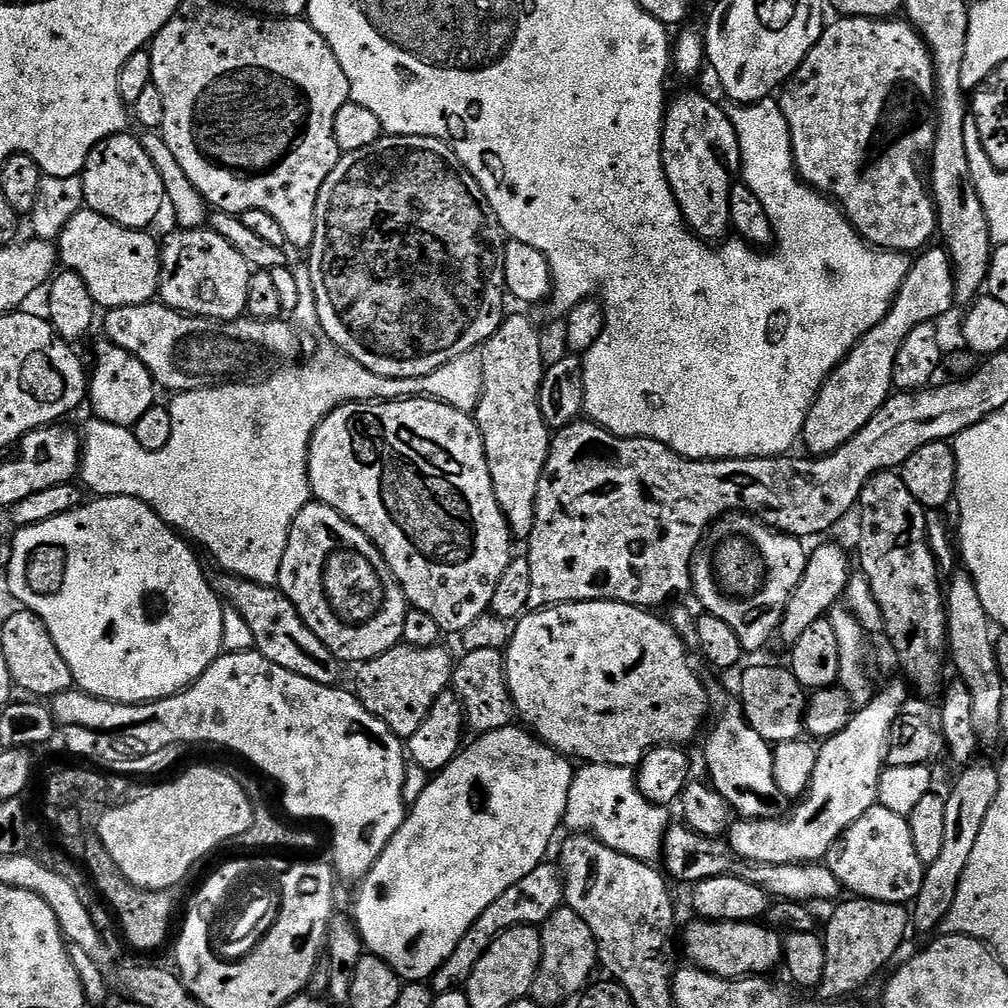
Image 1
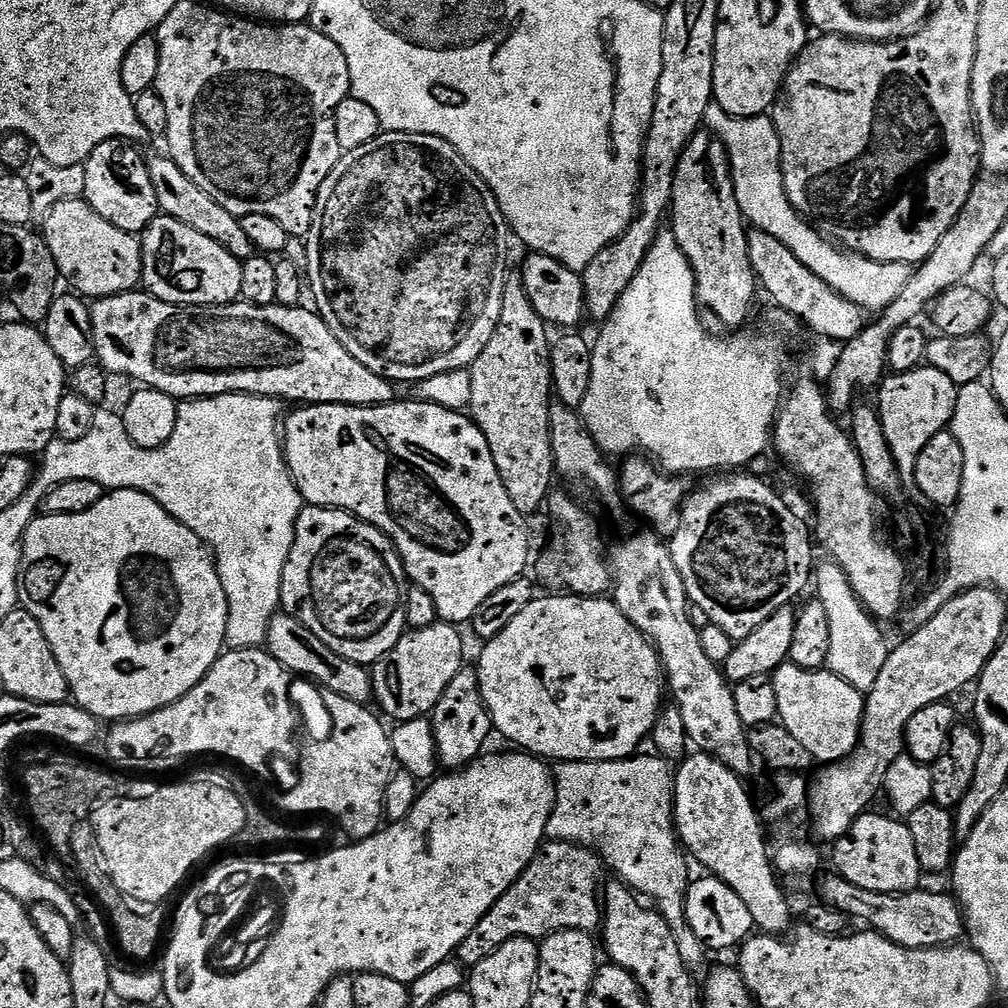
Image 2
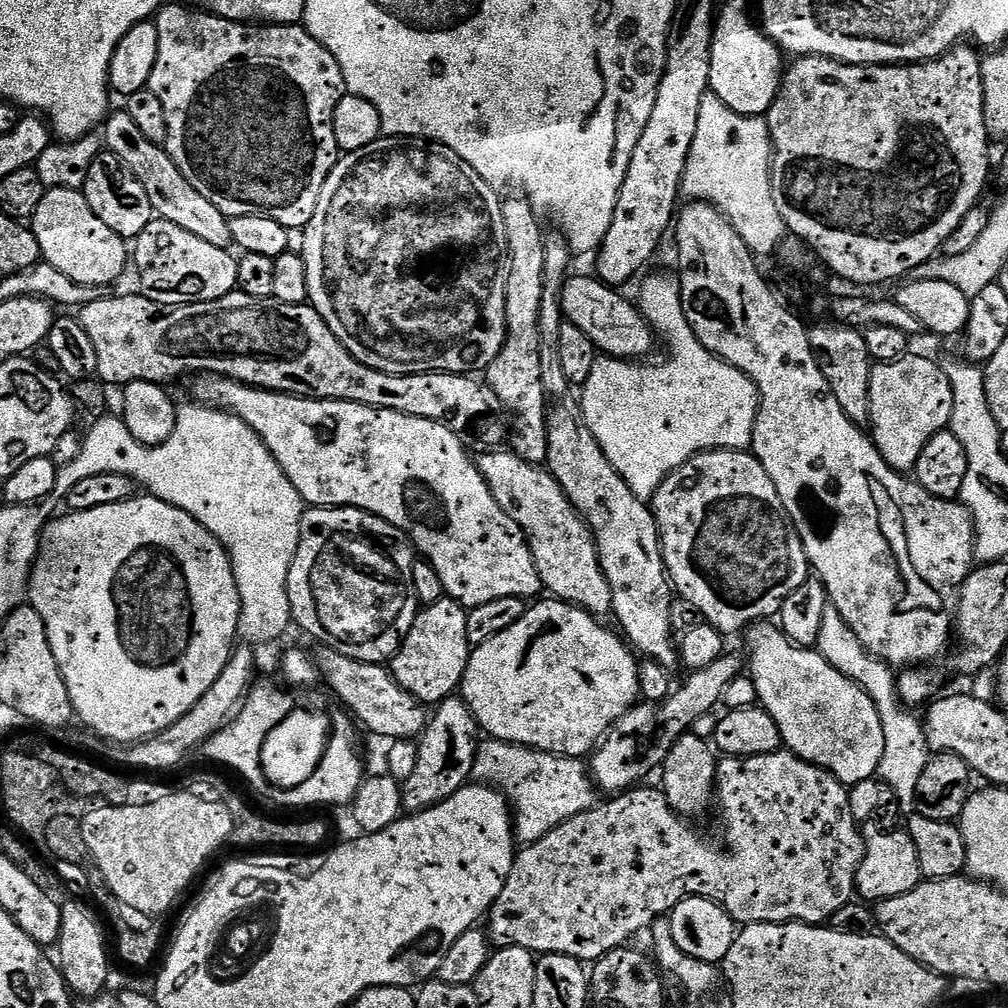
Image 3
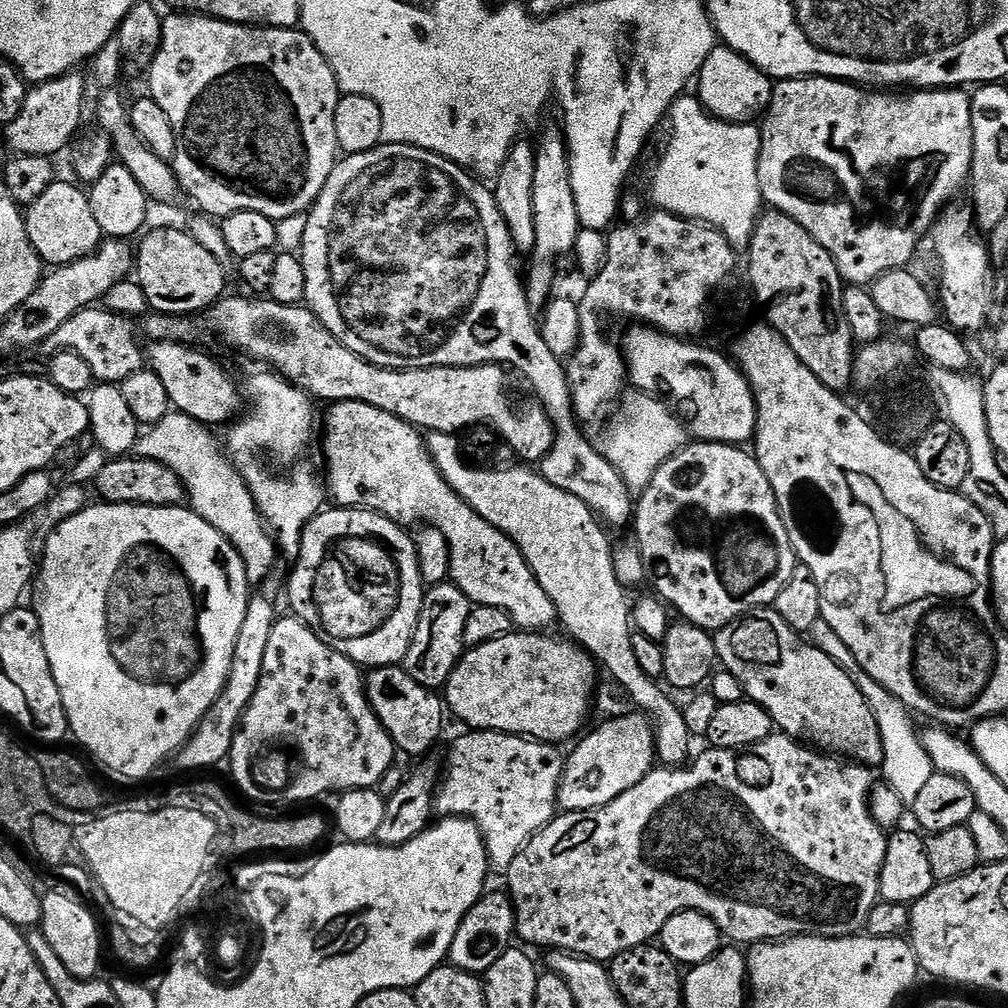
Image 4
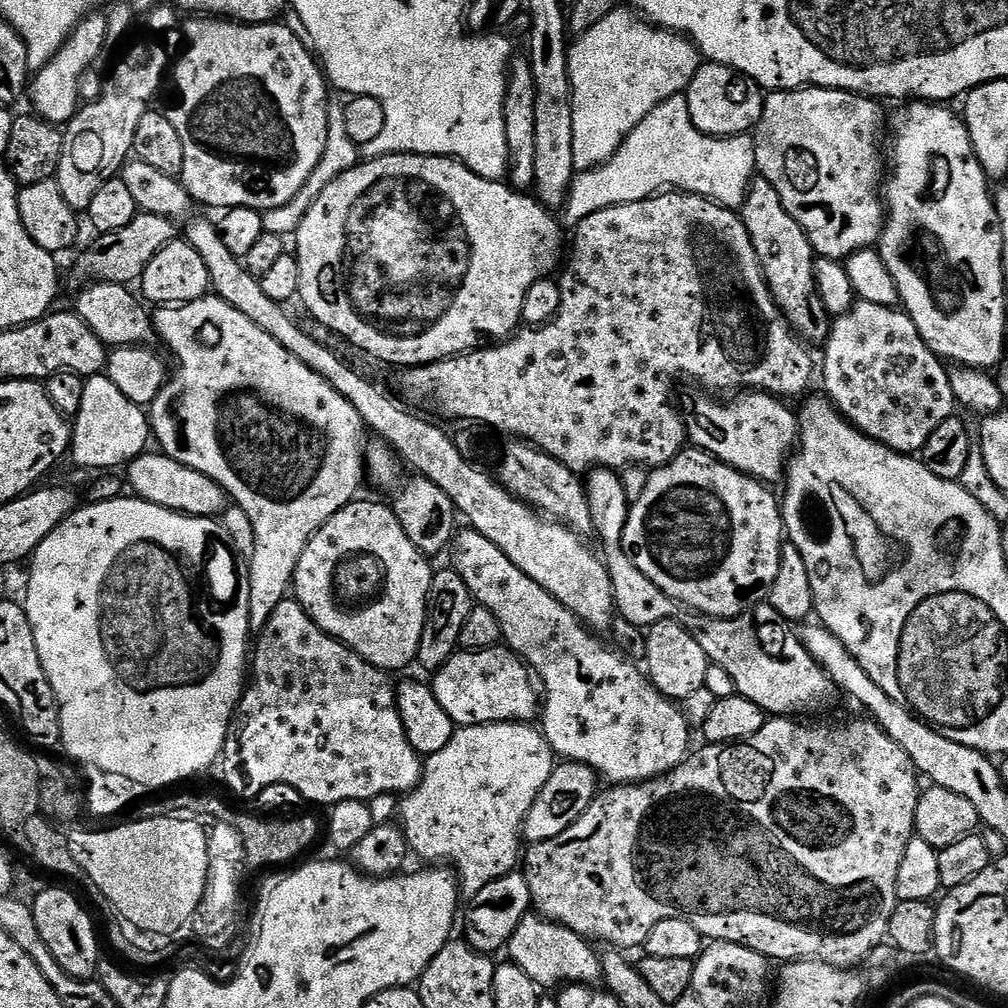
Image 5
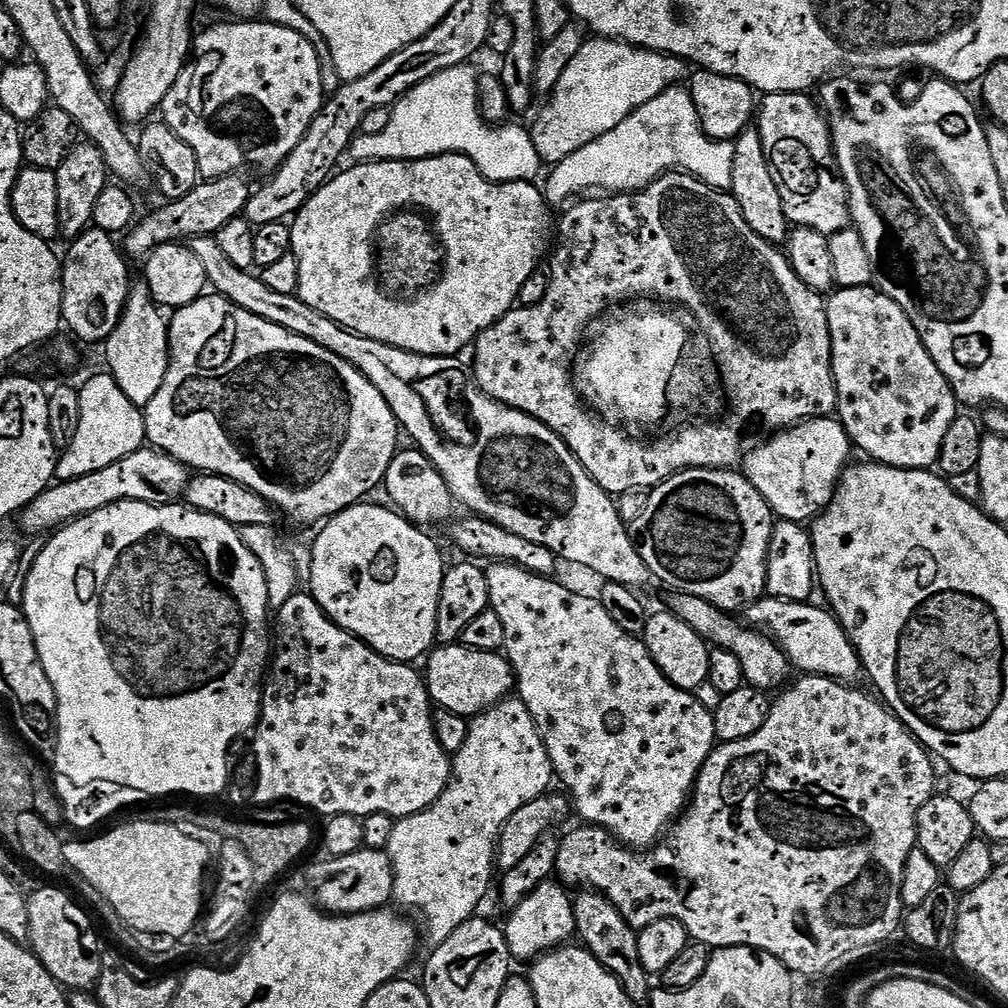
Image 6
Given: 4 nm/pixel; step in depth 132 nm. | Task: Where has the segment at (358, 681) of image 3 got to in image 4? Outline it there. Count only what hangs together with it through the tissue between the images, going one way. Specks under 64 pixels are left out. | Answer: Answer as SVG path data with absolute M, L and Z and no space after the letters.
M403 667L374 668L367 673L366 687L370 706L378 714L384 729L390 734L397 749L408 756L424 758L440 740L444 732L444 716L446 717L446 704L440 700L433 689L422 686L410 678Z

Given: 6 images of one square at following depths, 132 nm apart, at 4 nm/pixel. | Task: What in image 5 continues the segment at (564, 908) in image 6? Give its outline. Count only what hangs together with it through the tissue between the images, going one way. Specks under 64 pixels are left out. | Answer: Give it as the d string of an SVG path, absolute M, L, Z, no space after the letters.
M529 914L522 918L522 922L518 922L518 930L514 930L510 938L506 956L511 963L526 970L526 974L530 974L530 978L534 978L541 989L552 990L548 988L554 987L559 980L564 980L565 985L592 986L601 979L600 956L592 948L595 947L574 930L553 920L545 920L539 914Z

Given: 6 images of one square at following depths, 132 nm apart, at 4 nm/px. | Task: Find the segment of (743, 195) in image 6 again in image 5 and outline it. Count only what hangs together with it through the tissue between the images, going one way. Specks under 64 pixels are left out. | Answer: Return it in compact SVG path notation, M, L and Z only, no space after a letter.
M763 178L753 179L748 188L742 209L744 225L748 227L750 242L754 242L756 257L768 279L776 304L784 311L788 324L801 340L812 346L820 346L827 341L834 323L816 288L816 261L812 243L804 227L782 206L782 198L774 186Z

